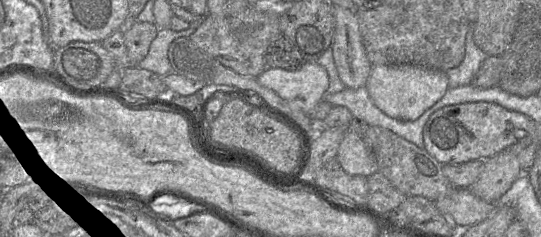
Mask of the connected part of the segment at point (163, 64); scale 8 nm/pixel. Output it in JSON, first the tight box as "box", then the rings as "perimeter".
{"box":[137,16,204,77],"perimeter":[[[204,16],[189,23],[189,28],[182,31],[173,31],[169,28],[158,29],[156,37],[152,40],[148,53],[137,66],[142,69],[154,72],[160,77],[172,73],[172,67],[168,60],[168,48],[174,39],[179,37],[189,38],[203,22]]]}

